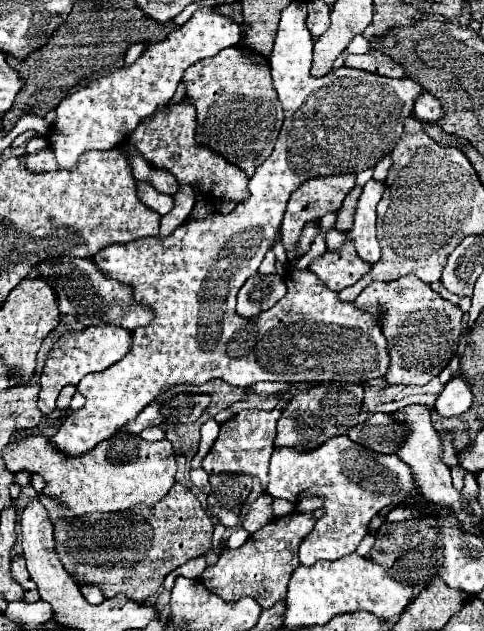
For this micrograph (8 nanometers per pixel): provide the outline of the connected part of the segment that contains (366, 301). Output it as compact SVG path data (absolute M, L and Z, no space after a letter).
M402 277L390 283L374 281L356 297L354 305L378 319L388 341L390 367L384 375L388 387L426 385L456 355L464 313L416 277Z

